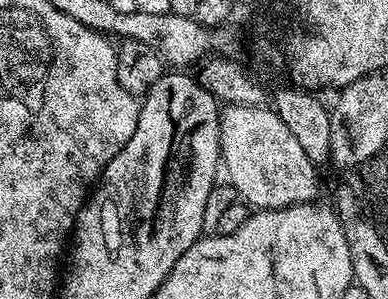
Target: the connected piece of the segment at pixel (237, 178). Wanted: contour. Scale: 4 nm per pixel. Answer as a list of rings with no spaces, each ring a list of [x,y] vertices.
[[[264,104],[255,106],[228,105],[221,109],[221,160],[223,169],[229,172],[228,184],[237,191],[242,202],[248,203],[254,210],[282,209],[292,205],[307,205],[318,200],[318,166],[308,158],[307,151],[291,135],[290,128],[272,108]]]

